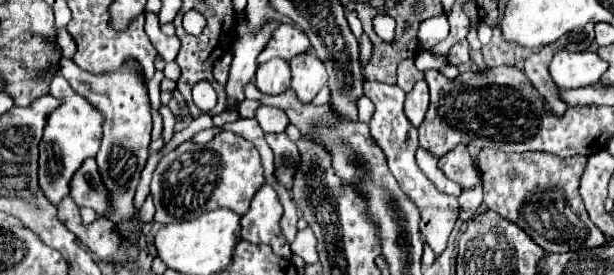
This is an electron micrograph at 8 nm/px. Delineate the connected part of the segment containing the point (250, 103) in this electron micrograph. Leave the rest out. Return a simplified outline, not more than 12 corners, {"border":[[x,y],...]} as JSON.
{"border":[[245,99],[239,106],[242,118],[253,118],[261,106],[256,100]]}

